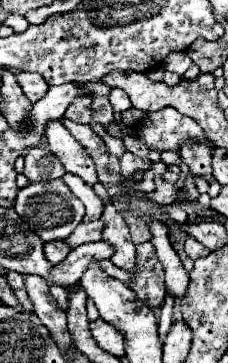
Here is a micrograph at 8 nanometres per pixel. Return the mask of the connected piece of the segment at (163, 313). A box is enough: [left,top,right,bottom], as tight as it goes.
[158,295,174,343]

